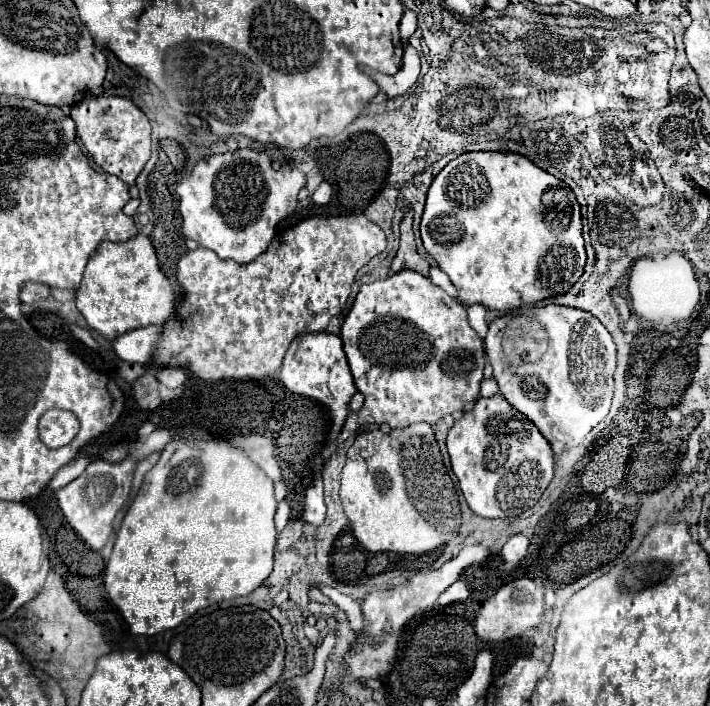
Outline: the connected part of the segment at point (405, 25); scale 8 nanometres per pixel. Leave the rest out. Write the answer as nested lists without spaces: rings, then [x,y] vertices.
[[[405,10],[405,12],[403,12],[403,18],[401,18],[401,22],[399,22],[399,30],[401,30],[401,40],[403,40],[403,44],[407,44],[407,40],[409,40],[411,34],[415,32],[415,28],[417,28],[417,14],[411,12],[411,10]]]

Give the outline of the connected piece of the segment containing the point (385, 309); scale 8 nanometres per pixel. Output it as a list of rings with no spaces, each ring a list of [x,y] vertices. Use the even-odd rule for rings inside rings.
[[[403,270],[385,280],[363,284],[341,326],[341,338],[355,386],[365,396],[365,404],[359,412],[351,412],[347,416],[337,440],[325,446],[321,454],[323,462],[327,462],[337,446],[353,436],[363,424],[385,422],[391,428],[403,428],[413,422],[435,424],[441,416],[461,412],[467,404],[471,406],[479,398],[479,384],[483,380],[485,366],[483,340],[469,326],[465,306],[437,288],[423,274]]]

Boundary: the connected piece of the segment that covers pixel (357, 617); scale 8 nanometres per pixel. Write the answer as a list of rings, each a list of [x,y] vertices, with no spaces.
[[[319,584],[319,590],[331,600],[335,602],[337,606],[341,606],[347,614],[347,620],[351,624],[351,630],[357,634],[361,628],[363,628],[363,616],[361,616],[361,606],[359,606],[359,600],[353,600],[345,594],[341,594],[339,590],[331,588],[331,586],[325,586],[325,584]]]

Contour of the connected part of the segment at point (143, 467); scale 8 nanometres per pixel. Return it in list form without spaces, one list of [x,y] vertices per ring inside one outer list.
[[[155,452],[155,454],[147,456],[145,460],[141,460],[141,462],[137,464],[137,468],[135,468],[135,478],[133,478],[133,492],[131,492],[131,496],[135,496],[137,488],[141,486],[141,480],[143,480],[143,474],[145,474],[147,470],[151,470],[151,468],[155,466],[155,462],[159,460],[159,456],[161,456],[161,452]]]

